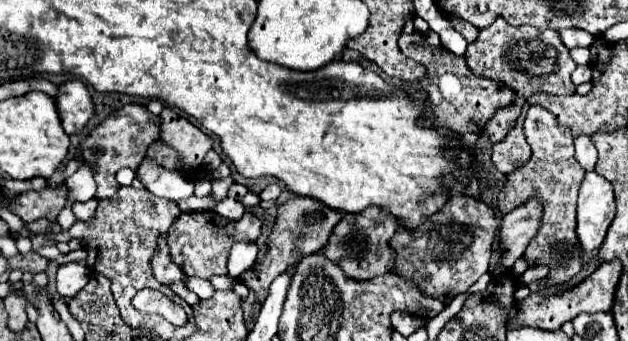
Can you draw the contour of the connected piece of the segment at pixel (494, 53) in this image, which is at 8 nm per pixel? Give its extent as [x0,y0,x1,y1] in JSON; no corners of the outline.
[466,18,576,142]

